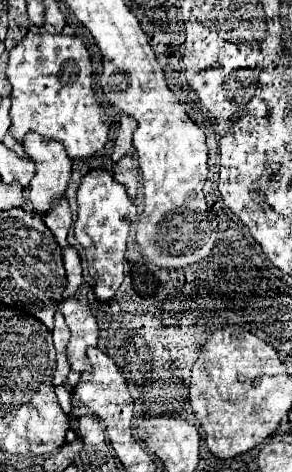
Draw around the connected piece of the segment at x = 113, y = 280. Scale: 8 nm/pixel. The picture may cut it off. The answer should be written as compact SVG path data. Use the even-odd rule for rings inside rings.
M94 169L88 175L84 175L80 189L77 191L77 203L78 213L73 225L74 235L76 235L76 241L86 251L88 271L92 279L96 281L96 287L94 287L96 299L104 303L112 299L118 287L122 285L126 239L138 211L134 201L126 195L126 189L108 171L102 171L102 169Z

